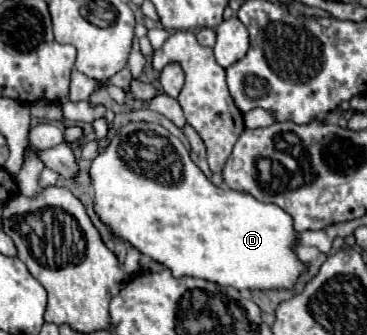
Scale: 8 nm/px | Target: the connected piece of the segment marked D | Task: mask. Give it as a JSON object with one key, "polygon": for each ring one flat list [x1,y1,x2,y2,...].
{"polygon":[[127,123,125,127,121,127,119,131,111,131,109,133,109,147,101,149,99,155,93,159,91,165,91,183,95,189,95,211,101,217,103,223,109,225,109,229,119,237,129,241,133,247,137,247,143,255,163,263,167,269,171,269,171,273,175,277,199,277,217,285,225,285,225,287,235,287,237,291,269,291,269,289,293,289,299,275,303,275,307,271,307,265,303,261,299,261,297,253,295,253,295,245,299,243,297,231,293,229,293,219,275,203,261,203,257,201,253,195,249,193,241,193,241,191,233,191,233,189,221,189,217,185,213,185,203,173,201,169,191,161,189,151,185,149,185,145,173,137,167,129,163,129,161,125,155,123]]}

